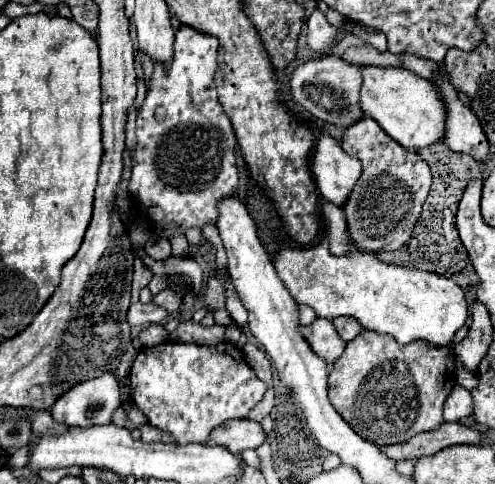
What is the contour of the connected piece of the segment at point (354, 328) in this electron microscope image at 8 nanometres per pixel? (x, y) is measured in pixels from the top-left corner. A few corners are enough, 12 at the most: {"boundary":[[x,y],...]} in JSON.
{"boundary":[[336,318],[338,334],[346,342],[354,340],[364,328],[352,318]]}

